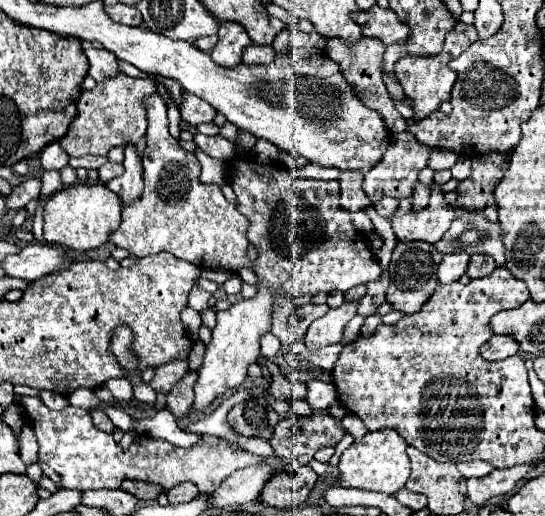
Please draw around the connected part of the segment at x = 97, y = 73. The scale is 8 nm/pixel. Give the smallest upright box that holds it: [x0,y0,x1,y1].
[82,41,120,81]

